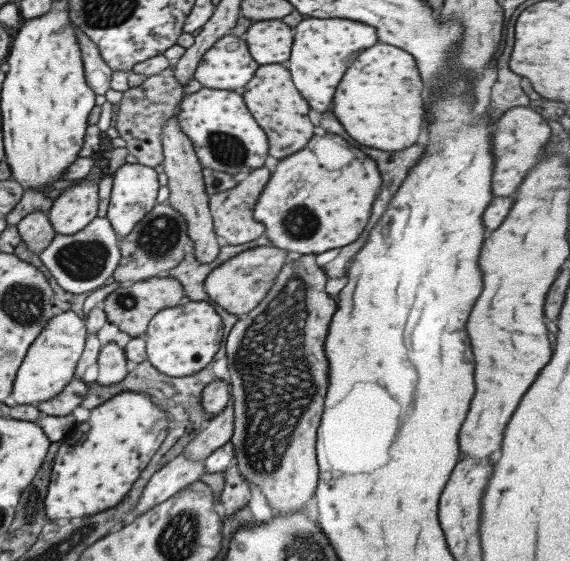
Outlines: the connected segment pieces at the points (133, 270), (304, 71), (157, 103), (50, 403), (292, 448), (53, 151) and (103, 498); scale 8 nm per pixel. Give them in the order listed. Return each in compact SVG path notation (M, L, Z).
M168 203L157 204L126 236L120 237L121 257L111 281L132 284L152 277L168 277L169 270L186 256L186 246L190 246L186 219Z
M308 18L298 23L294 29L294 46L288 60L288 70L300 94L308 104L324 112L332 104L332 96L346 68L356 60L356 56L379 42L377 30L369 24L360 24L356 20L334 20L328 18Z
M161 74L148 77L138 87L132 87L123 92L121 101L116 104L114 128L118 131L120 138L124 138L128 152L136 157L138 164L153 169L157 169L163 164L162 127L177 112L185 95L183 87L173 75Z
M74 377L54 398L39 402L37 407L42 414L48 416L68 416L81 402L89 391L89 385L82 379Z
M306 254L298 260L287 261L262 304L248 314L238 315L236 324L224 338L235 416L230 440L234 447L234 463L240 470L240 476L260 489L276 515L304 510L312 500L319 481L315 446L328 388L328 360L324 350L331 316L337 309L337 301L325 290L327 280L325 271L316 264L315 255Z
M69 6L64 7L62 11L53 12L48 11L42 16L37 16L30 20L23 20L19 30L12 35L10 54L6 59L9 64L5 74L4 90L2 90L2 130L4 130L4 152L5 161L11 170L12 178L22 186L24 192L43 192L43 186L56 182L64 178L65 171L71 164L79 157L78 152L82 150L84 144L84 135L88 126L88 116L90 110L96 106L95 96L97 95L86 83L86 76L84 75L84 67L82 57L80 56L79 44L75 35L76 27L68 18Z
M124 391L93 408L88 421L74 430L74 436L70 432L60 440L60 450L53 460L44 504L47 518L54 521L114 508L169 434L169 416L149 394Z

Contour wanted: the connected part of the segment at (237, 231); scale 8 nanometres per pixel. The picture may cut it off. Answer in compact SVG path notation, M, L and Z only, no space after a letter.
M263 166L240 177L234 188L209 196L209 209L212 215L214 232L223 244L246 244L246 242L256 240L256 238L265 234L265 226L254 220L253 208L260 193L265 190L269 181L268 178L270 178L270 170Z

